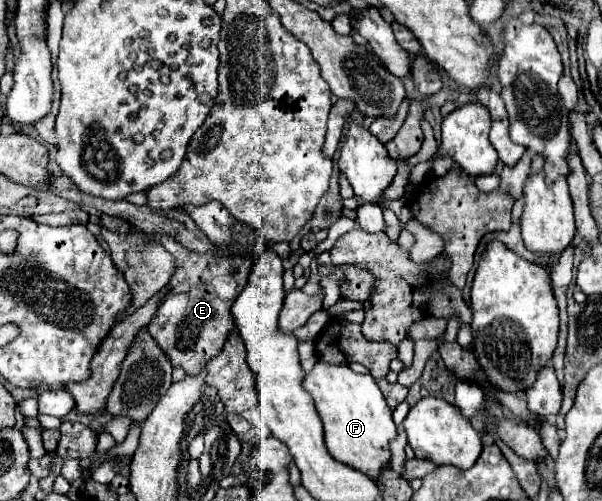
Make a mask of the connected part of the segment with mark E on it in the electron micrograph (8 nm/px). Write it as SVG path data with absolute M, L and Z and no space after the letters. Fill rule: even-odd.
M157 234L151 238L163 244L167 252L175 256L177 272L169 282L171 292L159 304L153 320L149 322L149 334L157 342L157 346L169 356L173 366L181 366L187 376L195 376L203 370L203 364L207 360L221 352L229 332L233 330L231 306L245 288L253 258L237 256L235 262L235 258L225 252L225 248L207 254L197 254L183 248L171 236Z

